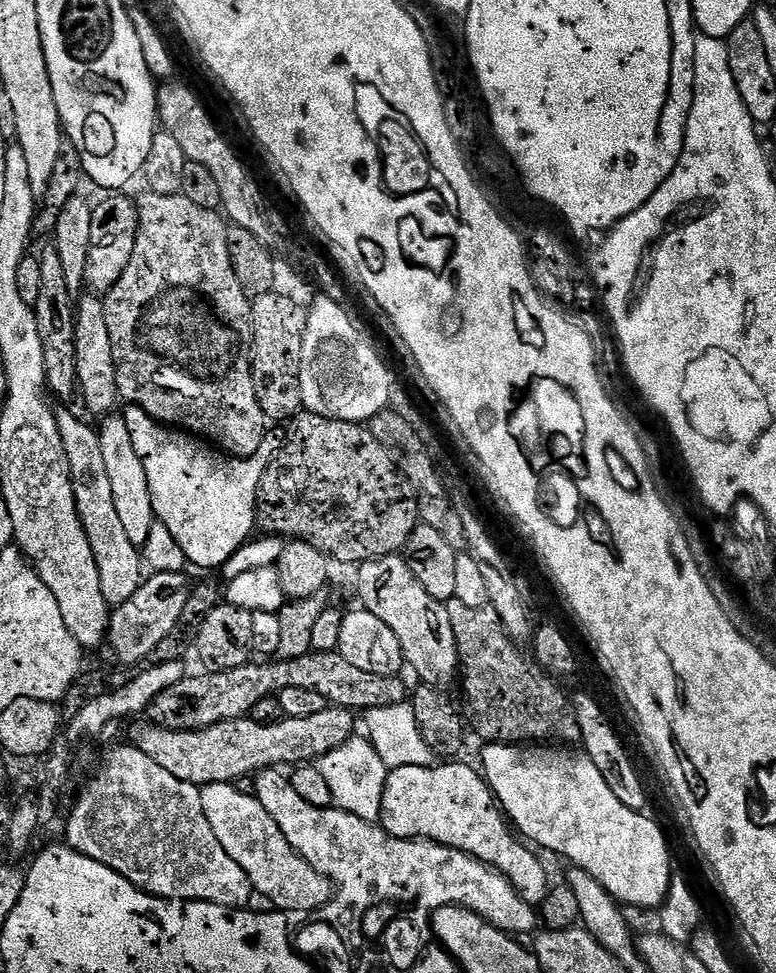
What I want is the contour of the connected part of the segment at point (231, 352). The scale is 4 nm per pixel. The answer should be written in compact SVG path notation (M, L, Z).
M149 190L144 194L144 197L139 197L136 205L140 225L134 242L134 254L130 254L130 266L126 266L122 278L118 278L116 285L103 297L106 325L110 330L110 341L113 347L119 399L128 404L137 404L142 410L146 410L146 414L150 414L162 424L187 430L209 441L216 440L215 447L229 456L253 456L269 439L270 421L262 410L262 406L258 406L258 394L254 390L252 381L252 300L244 293L245 285L232 265L228 249L229 225L219 211L202 210L202 206L190 202L190 198L185 196L163 196Z

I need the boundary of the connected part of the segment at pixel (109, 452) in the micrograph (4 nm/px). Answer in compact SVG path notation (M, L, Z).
M107 415L101 423L102 426L99 425L98 428L99 445L106 465L106 474L110 477L110 486L114 490L114 506L130 542L134 542L136 549L140 550L143 549L152 525L157 523L150 498L150 482L146 482L146 470L138 458L138 450L134 450L133 438L130 437L130 430L123 415Z

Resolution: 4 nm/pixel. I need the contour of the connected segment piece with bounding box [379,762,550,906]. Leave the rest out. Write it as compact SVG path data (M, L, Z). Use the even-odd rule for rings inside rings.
M440 762L427 768L402 766L391 769L382 794L379 823L390 836L403 840L432 840L470 854L502 873L528 904L538 906L550 887L543 862L510 827L483 775L477 769L475 772L456 763L460 762Z

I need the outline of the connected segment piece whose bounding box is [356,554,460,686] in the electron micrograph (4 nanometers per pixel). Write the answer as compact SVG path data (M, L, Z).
M390 555L368 560L359 565L356 576L356 592L360 595L363 611L382 618L394 634L398 634L398 646L402 646L404 663L413 668L428 686L448 686L457 679L460 670L458 642L454 642L454 626L445 601L430 598L426 586L414 578L403 555Z

